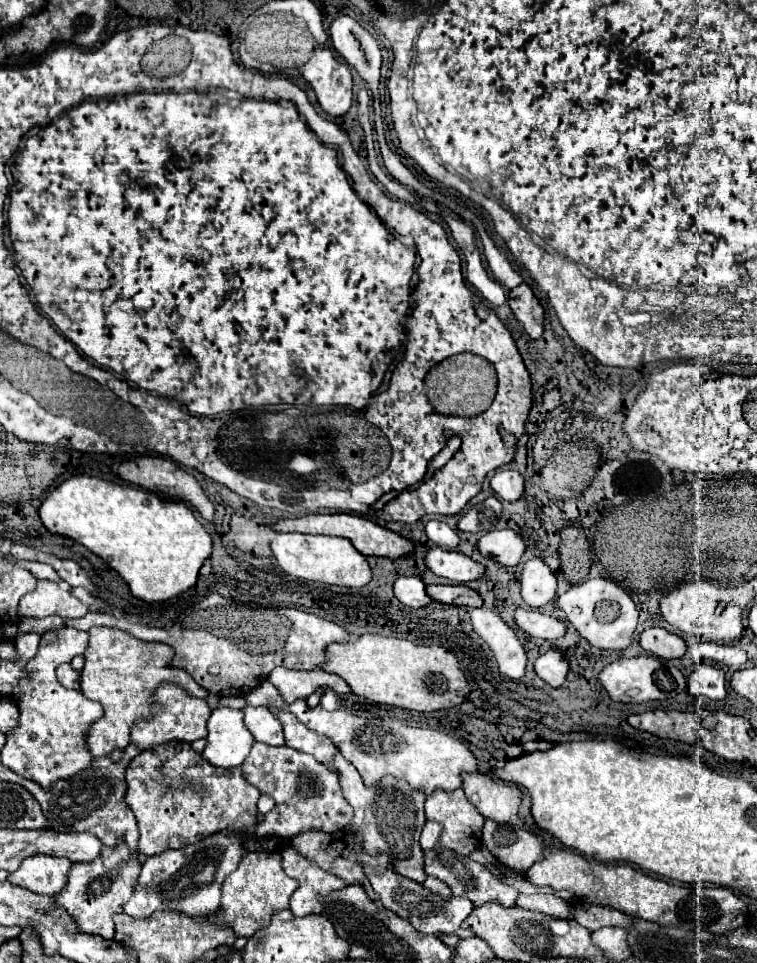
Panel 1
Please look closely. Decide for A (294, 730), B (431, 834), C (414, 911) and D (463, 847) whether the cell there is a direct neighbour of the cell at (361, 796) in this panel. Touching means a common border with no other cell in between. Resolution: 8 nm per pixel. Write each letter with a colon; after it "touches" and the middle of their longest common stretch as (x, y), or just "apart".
A: touches (334, 761)
B: touches (419, 838)
C: touches (405, 876)
D: touches (423, 809)

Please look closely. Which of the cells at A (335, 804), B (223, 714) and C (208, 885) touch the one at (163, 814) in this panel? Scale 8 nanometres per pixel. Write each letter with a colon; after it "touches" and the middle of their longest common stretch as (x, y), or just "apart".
A: touches (247, 781)
B: touches (215, 766)
C: touches (196, 841)

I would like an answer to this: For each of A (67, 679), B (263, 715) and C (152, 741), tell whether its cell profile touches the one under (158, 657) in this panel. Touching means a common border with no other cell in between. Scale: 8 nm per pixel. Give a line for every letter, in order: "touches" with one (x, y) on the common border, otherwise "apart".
A: touches (79, 680)
B: apart
C: touches (150, 701)

